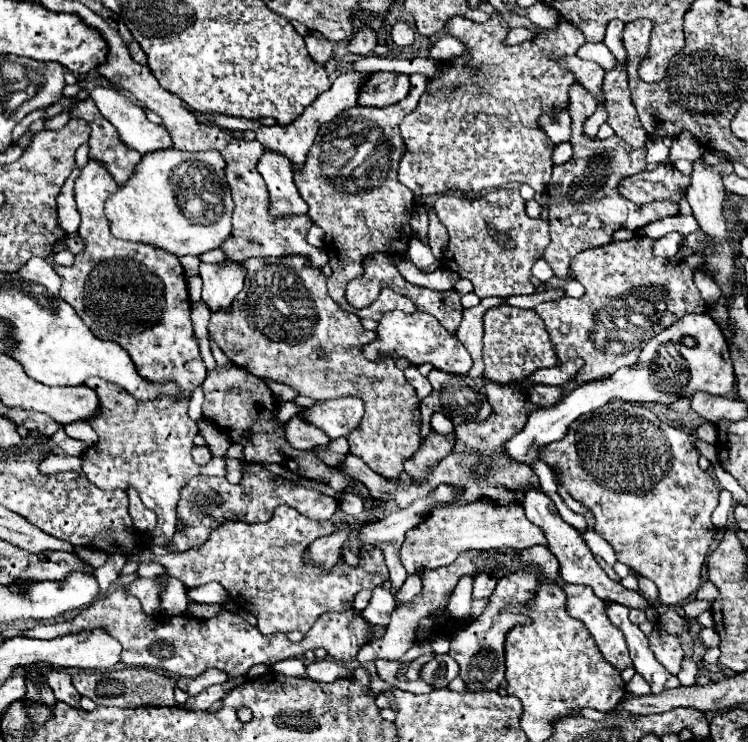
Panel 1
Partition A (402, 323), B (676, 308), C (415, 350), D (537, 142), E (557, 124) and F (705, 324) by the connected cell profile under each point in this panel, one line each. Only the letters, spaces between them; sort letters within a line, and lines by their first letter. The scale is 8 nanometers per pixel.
A C
B
D
E
F

